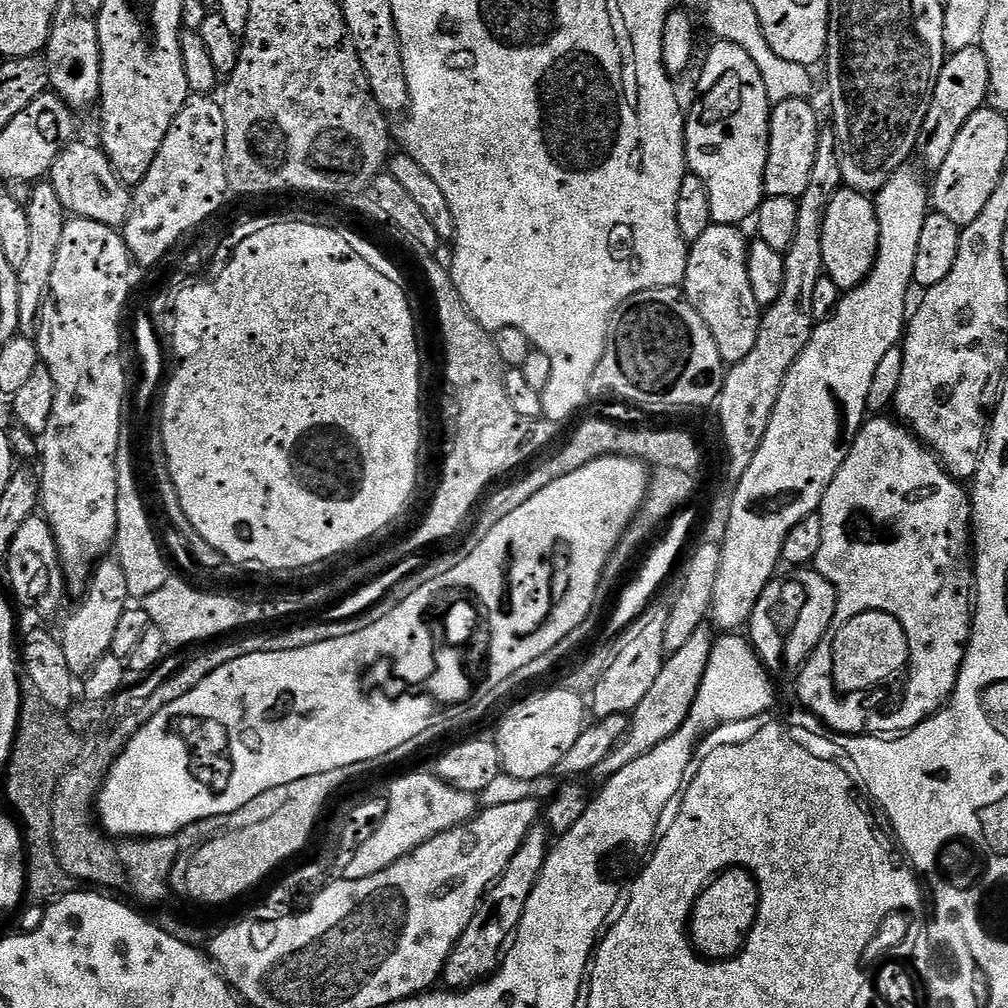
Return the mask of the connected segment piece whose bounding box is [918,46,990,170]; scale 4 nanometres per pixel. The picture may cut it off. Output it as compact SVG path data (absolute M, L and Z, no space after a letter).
M979 46L958 50L945 59L942 74L938 74L938 86L934 86L934 102L930 106L930 114L926 114L924 134L918 145L918 156L924 159L925 165L923 164L923 167L925 169L935 170L942 166L942 162L946 162L946 157L950 155L950 149L954 147L954 141L958 138L962 126L966 126L966 121L970 119L970 114L974 114L980 108L985 107L989 86L990 62L986 60L986 54Z

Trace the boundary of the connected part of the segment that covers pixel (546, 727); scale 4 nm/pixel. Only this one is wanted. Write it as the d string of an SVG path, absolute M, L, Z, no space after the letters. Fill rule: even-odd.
M563 686L528 696L521 704L514 705L501 718L494 733L503 775L516 780L540 780L547 772L555 773L558 762L562 762L562 754L584 733L584 708L586 712L585 697Z

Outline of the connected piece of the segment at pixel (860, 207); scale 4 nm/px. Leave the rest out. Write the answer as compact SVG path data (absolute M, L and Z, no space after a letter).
M841 186L834 198L830 198L822 232L822 262L834 286L841 290L857 288L872 273L879 242L880 227L873 197Z

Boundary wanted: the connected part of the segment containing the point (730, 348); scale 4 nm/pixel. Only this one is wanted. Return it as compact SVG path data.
M711 224L702 236L690 244L686 274L682 291L684 296L698 310L702 322L710 326L714 342L718 342L718 354L722 354L725 365L742 362L758 338L758 326L762 309L754 290L750 287L748 269L749 237L740 233L734 224Z

